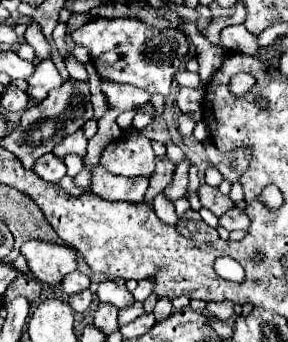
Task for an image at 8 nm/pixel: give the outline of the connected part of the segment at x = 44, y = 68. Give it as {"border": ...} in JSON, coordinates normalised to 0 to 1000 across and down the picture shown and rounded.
{"border":[[[149,175],[149,181],[135,181],[122,193],[122,211],[94,228],[94,246],[101,246],[94,275],[115,292],[142,298],[163,281],[170,263],[219,246],[219,228],[212,228],[212,216],[198,211],[198,199],[191,199],[191,187],[177,175]]]}

